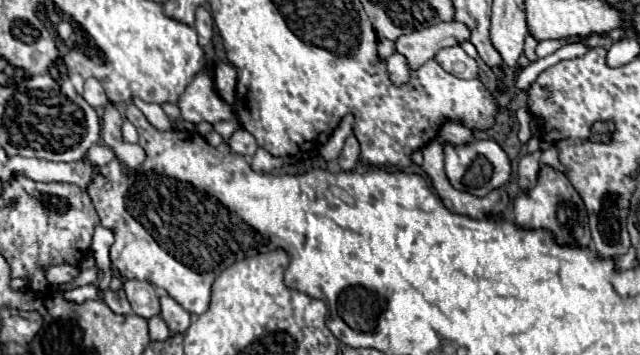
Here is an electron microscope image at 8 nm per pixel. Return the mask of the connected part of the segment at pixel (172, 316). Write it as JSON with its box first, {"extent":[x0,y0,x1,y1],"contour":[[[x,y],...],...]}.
{"extent":[161,292,191,334],"contour":[[[165,292],[161,294],[161,316],[167,322],[171,332],[183,334],[189,328],[189,322],[191,322],[191,314]]]}

